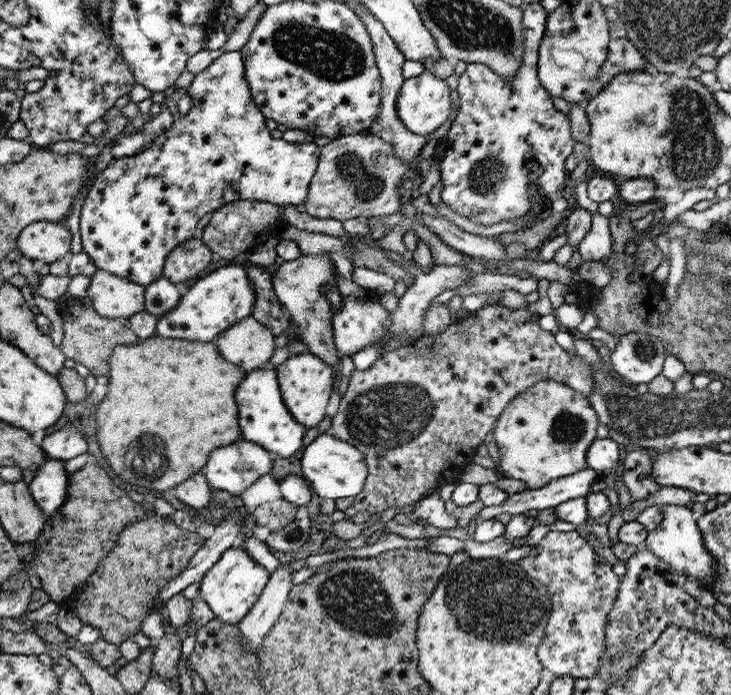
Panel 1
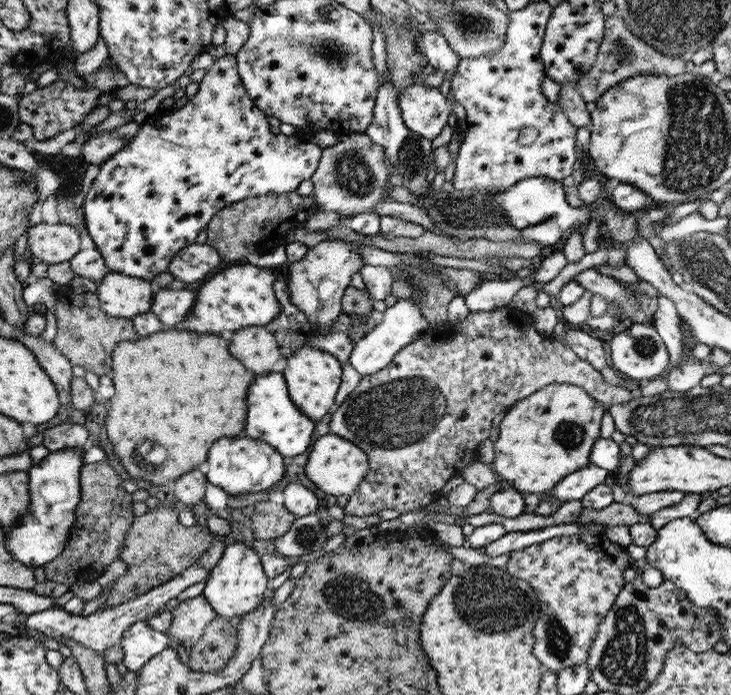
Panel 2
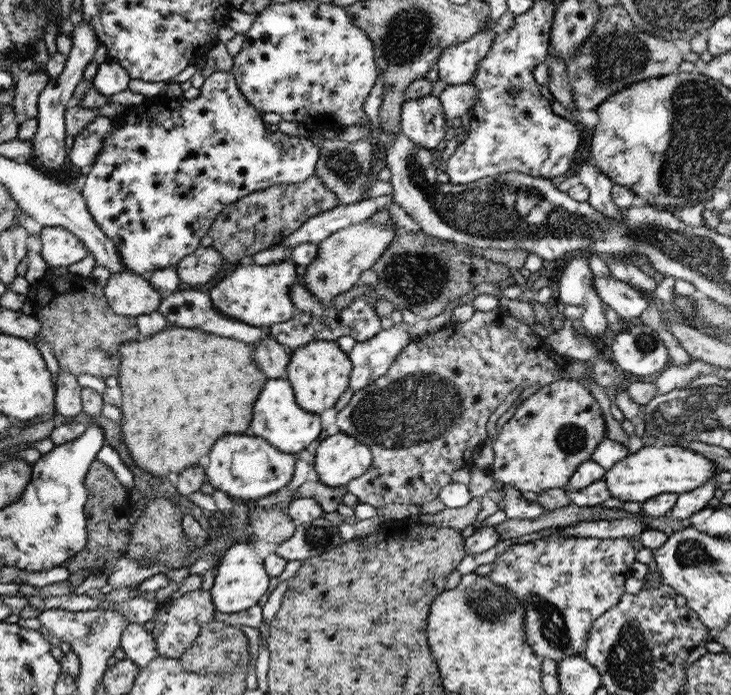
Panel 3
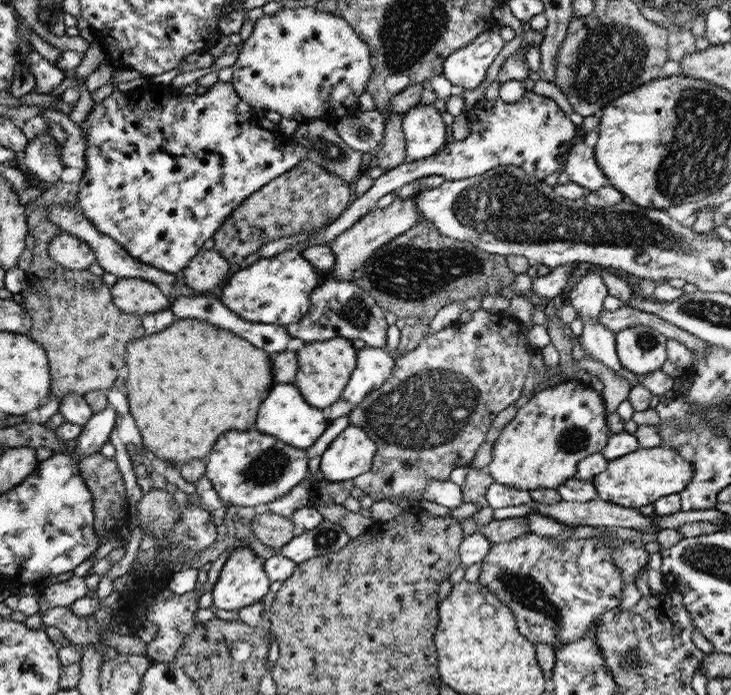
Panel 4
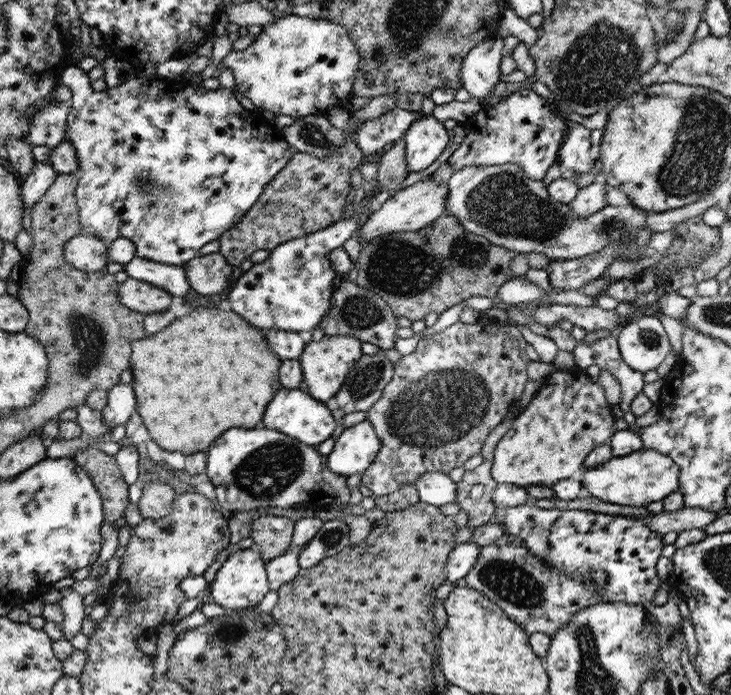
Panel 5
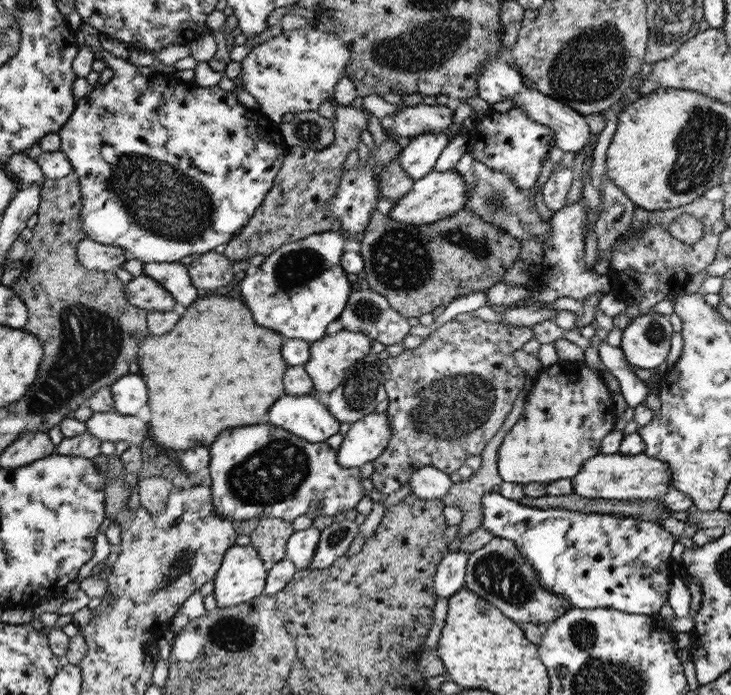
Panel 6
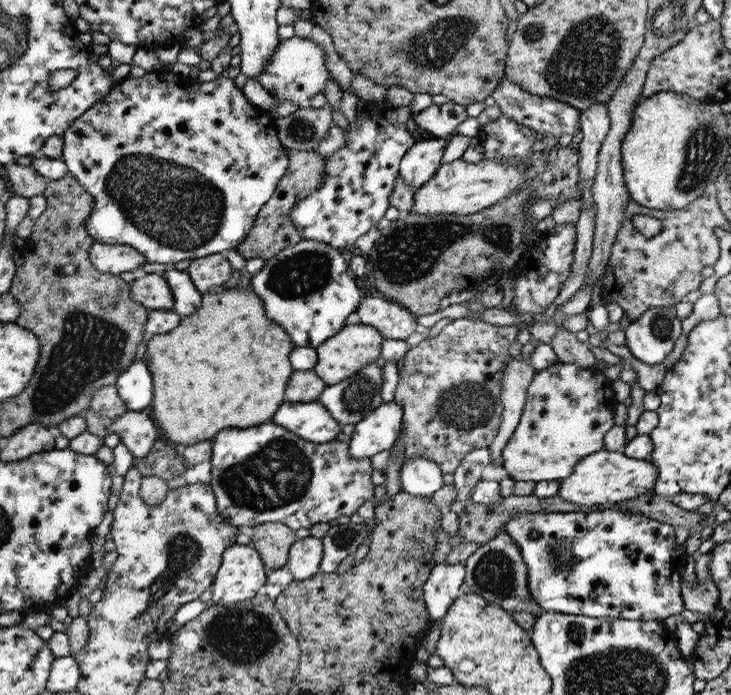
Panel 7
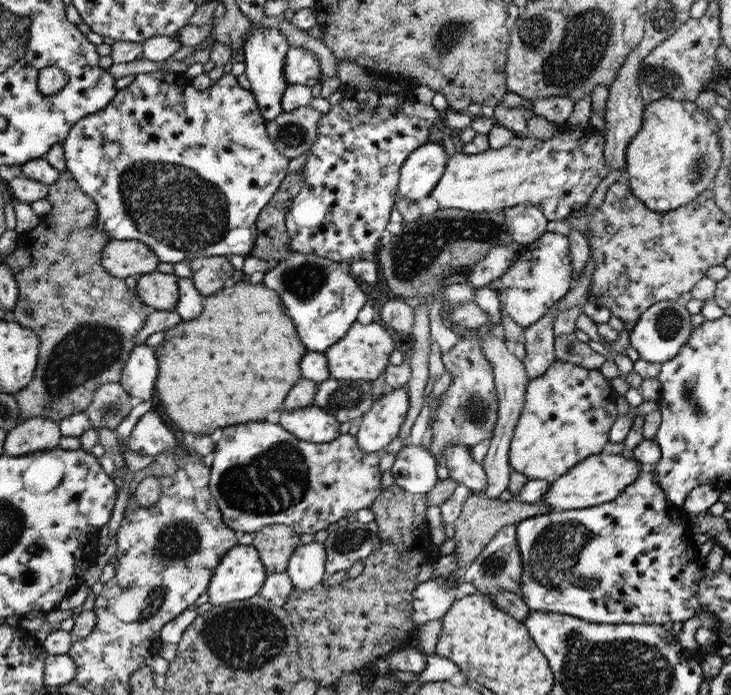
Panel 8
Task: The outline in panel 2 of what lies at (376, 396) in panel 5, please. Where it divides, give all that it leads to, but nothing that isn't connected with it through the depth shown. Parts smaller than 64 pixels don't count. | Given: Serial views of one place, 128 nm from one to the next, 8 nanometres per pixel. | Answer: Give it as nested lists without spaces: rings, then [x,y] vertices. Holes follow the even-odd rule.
[[[399,300],[393,306],[388,307],[372,330],[368,331],[362,339],[354,342],[353,350],[348,363],[350,363],[362,377],[374,375],[384,371],[384,368],[392,362],[392,359],[407,347],[408,343],[419,339],[430,328],[429,322],[422,316],[418,304],[414,300]]]

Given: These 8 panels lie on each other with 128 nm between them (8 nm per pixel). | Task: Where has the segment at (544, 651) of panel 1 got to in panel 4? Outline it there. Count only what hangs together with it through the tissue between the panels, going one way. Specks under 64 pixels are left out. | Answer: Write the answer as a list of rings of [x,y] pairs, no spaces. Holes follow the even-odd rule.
[[[526,532],[490,547],[481,560],[482,567],[477,582],[486,586],[498,600],[502,600],[512,610],[522,636],[532,641],[534,646],[546,643],[556,648],[582,637],[596,617],[620,605],[624,582],[622,570],[612,562],[612,551],[614,546],[604,546],[604,540],[600,538],[571,539],[564,542]]]

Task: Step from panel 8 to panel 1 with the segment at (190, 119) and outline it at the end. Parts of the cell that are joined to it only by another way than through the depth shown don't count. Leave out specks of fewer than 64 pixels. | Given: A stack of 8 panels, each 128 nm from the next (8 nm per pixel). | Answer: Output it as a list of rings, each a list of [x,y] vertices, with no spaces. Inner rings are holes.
[[[226,52],[216,58],[204,71],[195,74],[195,77],[187,88],[187,92],[192,100],[190,110],[172,121],[172,125],[164,130],[160,136],[156,137],[150,145],[140,149],[132,156],[113,158],[105,171],[102,171],[94,180],[91,189],[83,201],[80,212],[80,236],[82,241],[82,251],[86,251],[90,258],[96,263],[99,269],[115,273],[116,276],[126,277],[128,280],[135,281],[136,284],[152,284],[163,276],[164,264],[168,254],[178,246],[178,244],[193,238],[194,230],[200,222],[202,216],[210,214],[225,204],[238,200],[259,200],[279,205],[300,205],[307,199],[308,185],[311,183],[317,170],[318,159],[321,147],[313,143],[290,143],[284,139],[276,139],[270,135],[270,130],[266,127],[266,119],[256,103],[252,100],[251,90],[246,80],[244,60],[242,52]]]

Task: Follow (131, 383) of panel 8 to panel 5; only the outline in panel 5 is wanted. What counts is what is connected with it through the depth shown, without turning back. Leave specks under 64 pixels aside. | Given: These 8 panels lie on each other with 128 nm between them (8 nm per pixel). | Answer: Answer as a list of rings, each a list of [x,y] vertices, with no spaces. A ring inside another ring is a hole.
[[[116,384],[107,392],[107,404],[104,408],[103,420],[108,427],[125,425],[133,414],[136,414],[136,395],[129,384]]]

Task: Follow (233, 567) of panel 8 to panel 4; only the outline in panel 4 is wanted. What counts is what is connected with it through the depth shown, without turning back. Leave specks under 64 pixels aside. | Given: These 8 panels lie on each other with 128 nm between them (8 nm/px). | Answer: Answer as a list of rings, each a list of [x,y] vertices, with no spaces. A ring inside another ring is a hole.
[[[240,545],[232,550],[225,562],[220,576],[212,589],[213,608],[218,610],[235,610],[259,602],[270,590],[271,580],[264,570],[263,563],[254,551],[245,545]]]

